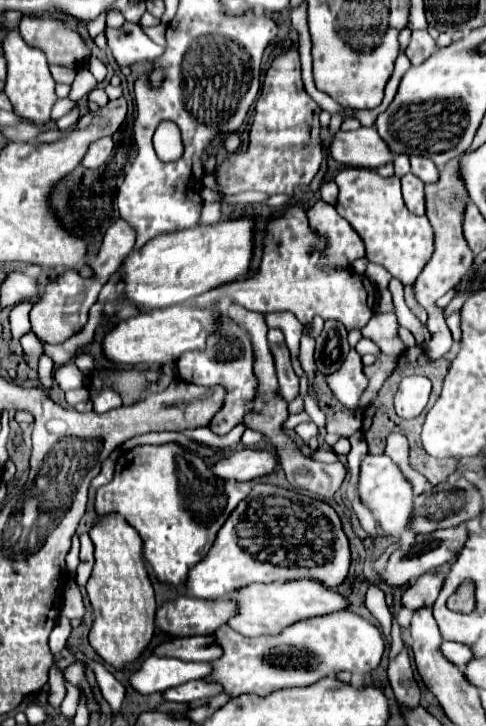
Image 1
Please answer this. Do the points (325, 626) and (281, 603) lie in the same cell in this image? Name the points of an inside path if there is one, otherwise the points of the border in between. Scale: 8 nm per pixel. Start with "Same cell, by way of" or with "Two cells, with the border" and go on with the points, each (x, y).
Two cells, with the border (227, 626), (232, 627), (234, 631), (249, 638), (262, 635), (274, 636), (279, 635), (286, 627), (291, 627), (294, 623), (349, 610)

